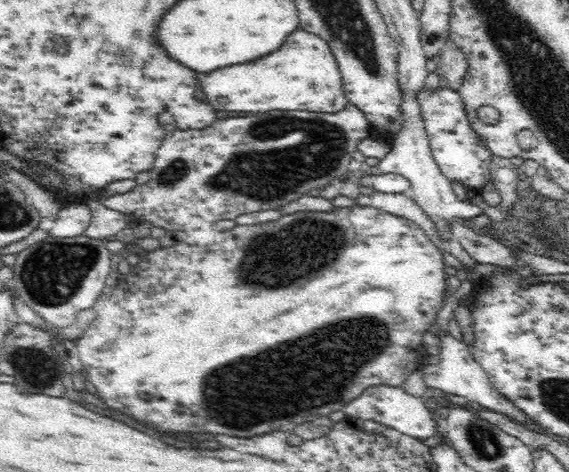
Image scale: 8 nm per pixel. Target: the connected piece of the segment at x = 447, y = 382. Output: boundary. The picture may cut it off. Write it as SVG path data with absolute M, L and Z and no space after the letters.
M451 335L438 337L440 340L440 353L438 354L440 363L438 365L426 363L422 370L423 380L431 390L439 389L445 393L457 394L457 396L462 396L467 398L468 401L474 402L475 405L482 406L483 409L499 412L499 414L503 414L503 416L507 416L507 418L525 427L539 432L543 431L538 428L538 424L530 420L529 416L521 412L521 409L518 409L513 402L503 396L497 388L493 387L489 377L483 372L481 365L477 364L477 361L473 358L471 347Z

